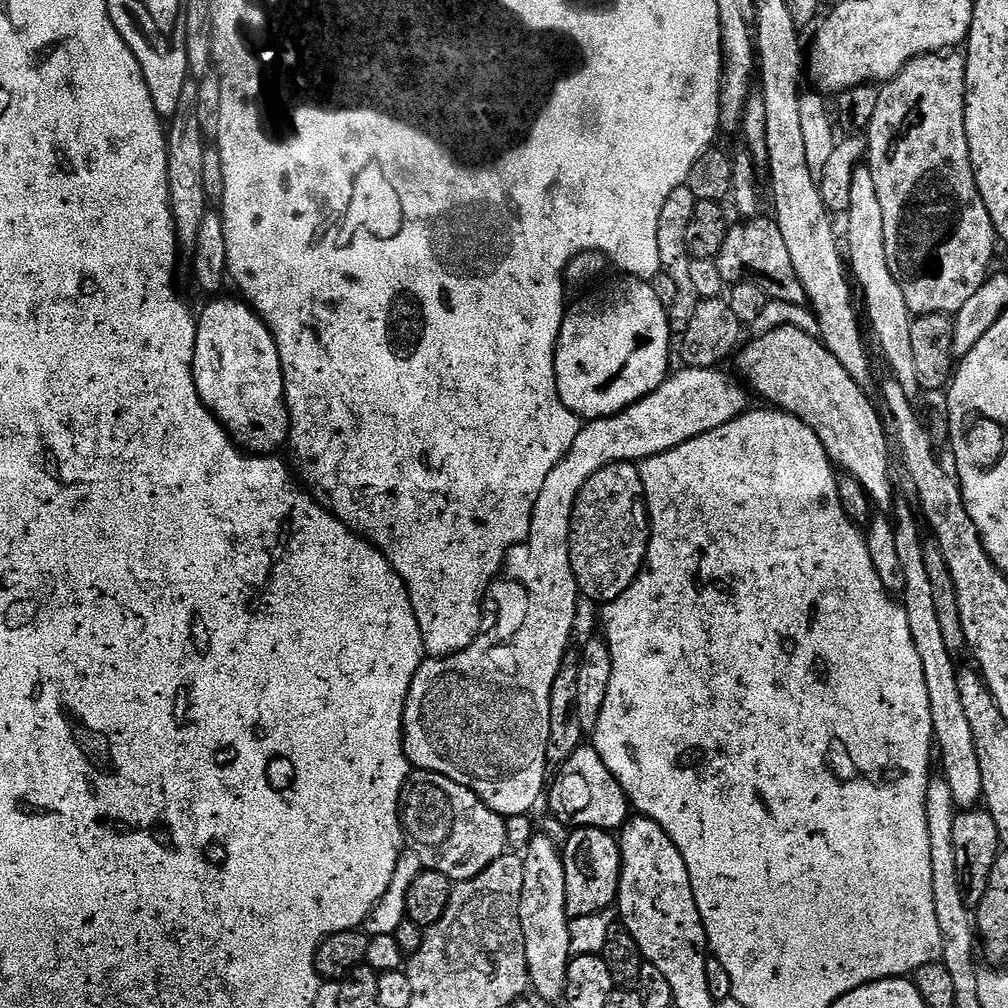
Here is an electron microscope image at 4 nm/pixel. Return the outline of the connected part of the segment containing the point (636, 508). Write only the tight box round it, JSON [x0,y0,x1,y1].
[569,463,650,606]

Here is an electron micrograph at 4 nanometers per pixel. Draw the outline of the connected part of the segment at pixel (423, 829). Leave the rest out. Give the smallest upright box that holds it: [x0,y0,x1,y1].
[402,770,508,882]

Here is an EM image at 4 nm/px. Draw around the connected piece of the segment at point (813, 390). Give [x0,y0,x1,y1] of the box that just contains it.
[735,327,892,502]

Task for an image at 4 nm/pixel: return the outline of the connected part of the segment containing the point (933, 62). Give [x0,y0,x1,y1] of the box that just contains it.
[866,54,998,316]

